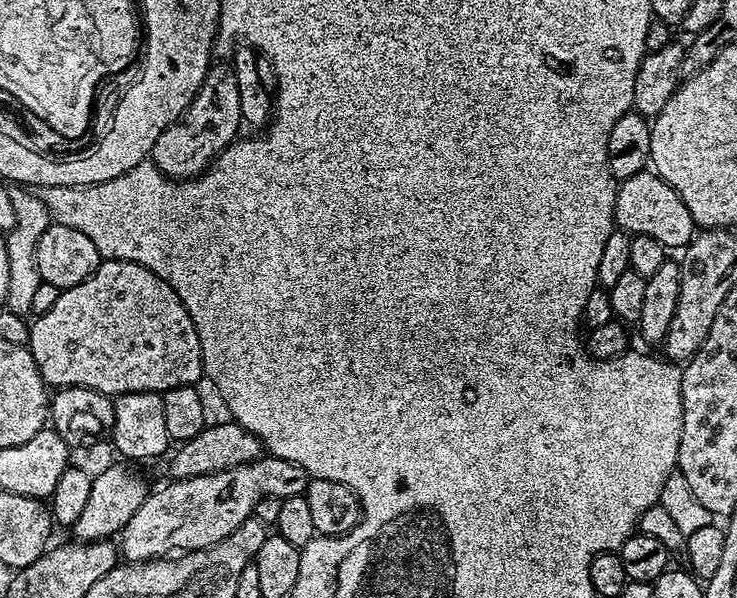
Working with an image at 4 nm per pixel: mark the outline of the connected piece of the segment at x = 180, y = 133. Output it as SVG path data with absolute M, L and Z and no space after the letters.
M213 63L198 94L173 124L166 126L154 142L150 163L169 180L195 180L205 172L222 150L226 150L241 135L242 105L238 99L238 82L227 63Z

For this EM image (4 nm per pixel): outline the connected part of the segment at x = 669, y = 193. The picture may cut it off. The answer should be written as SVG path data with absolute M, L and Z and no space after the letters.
M652 170L639 172L619 181L614 214L614 224L619 231L626 232L631 237L654 238L654 242L661 244L665 250L687 248L698 232L690 210L686 210L686 202L682 202L674 189Z

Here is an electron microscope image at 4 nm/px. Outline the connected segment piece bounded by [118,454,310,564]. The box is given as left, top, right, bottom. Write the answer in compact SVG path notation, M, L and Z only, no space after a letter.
M263 455L260 459L234 466L230 470L218 470L214 474L202 474L185 480L173 479L165 488L149 491L142 506L135 511L123 529L118 533L118 552L125 561L143 564L145 560L158 560L169 554L194 552L197 548L209 548L222 538L234 534L256 511L256 504L262 498L273 496L280 501L286 498L304 495L310 477L308 471L298 462L290 462L286 458Z

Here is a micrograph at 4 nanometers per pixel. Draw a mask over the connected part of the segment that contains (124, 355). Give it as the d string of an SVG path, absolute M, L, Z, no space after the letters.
M104 260L94 270L94 274L90 278L78 282L78 286L63 289L58 302L54 302L54 306L50 306L50 310L46 310L46 314L35 317L31 321L28 332L29 340L26 347L32 351L32 357L45 384L56 390L66 387L88 387L90 390L101 392L113 398L131 392L158 392L163 394L178 386L199 385L201 383L199 380L202 380L204 376L204 363L202 362L198 330L194 330L194 322L190 318L186 306L180 301L175 290L166 282L162 282L162 278L158 278L158 274L146 270L146 266L135 264L133 260Z

